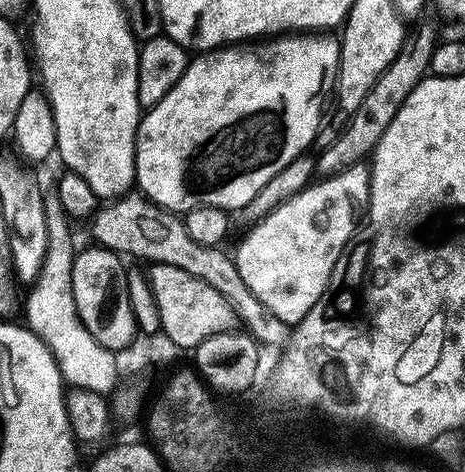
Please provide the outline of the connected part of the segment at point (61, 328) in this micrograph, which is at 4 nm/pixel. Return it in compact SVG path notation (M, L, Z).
M50 196L46 201L47 216L47 252L41 255L42 267L38 270L38 279L26 298L25 325L52 352L62 381L75 390L91 390L97 394L109 395L118 383L116 376L115 351L104 348L84 328L76 312L76 300L72 296L72 264L76 253L74 238L70 235L71 221L64 212L57 196Z

